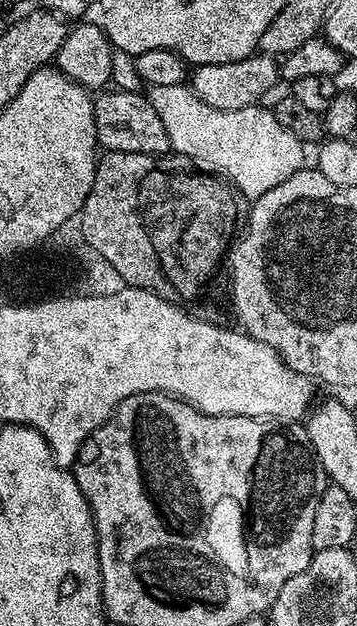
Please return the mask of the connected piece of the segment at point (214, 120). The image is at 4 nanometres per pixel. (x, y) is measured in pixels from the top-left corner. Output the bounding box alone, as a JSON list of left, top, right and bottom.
[149,83,305,201]

